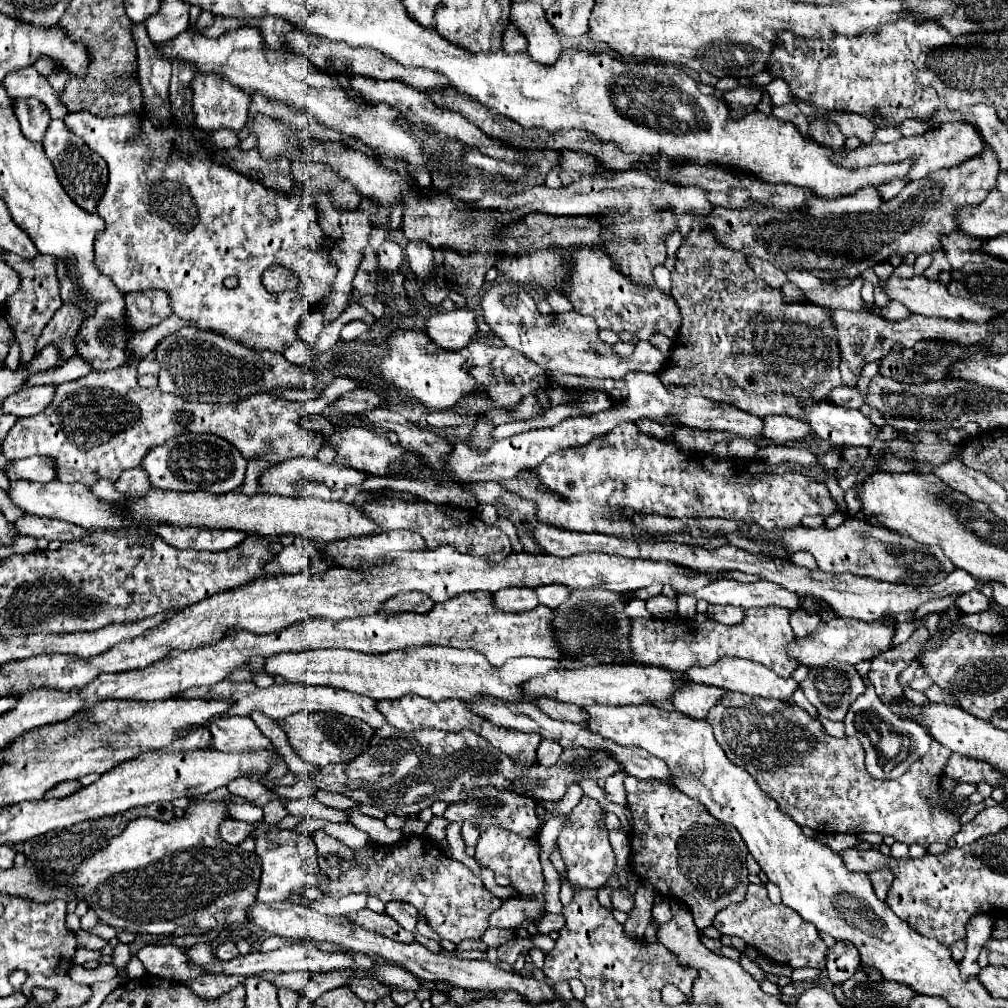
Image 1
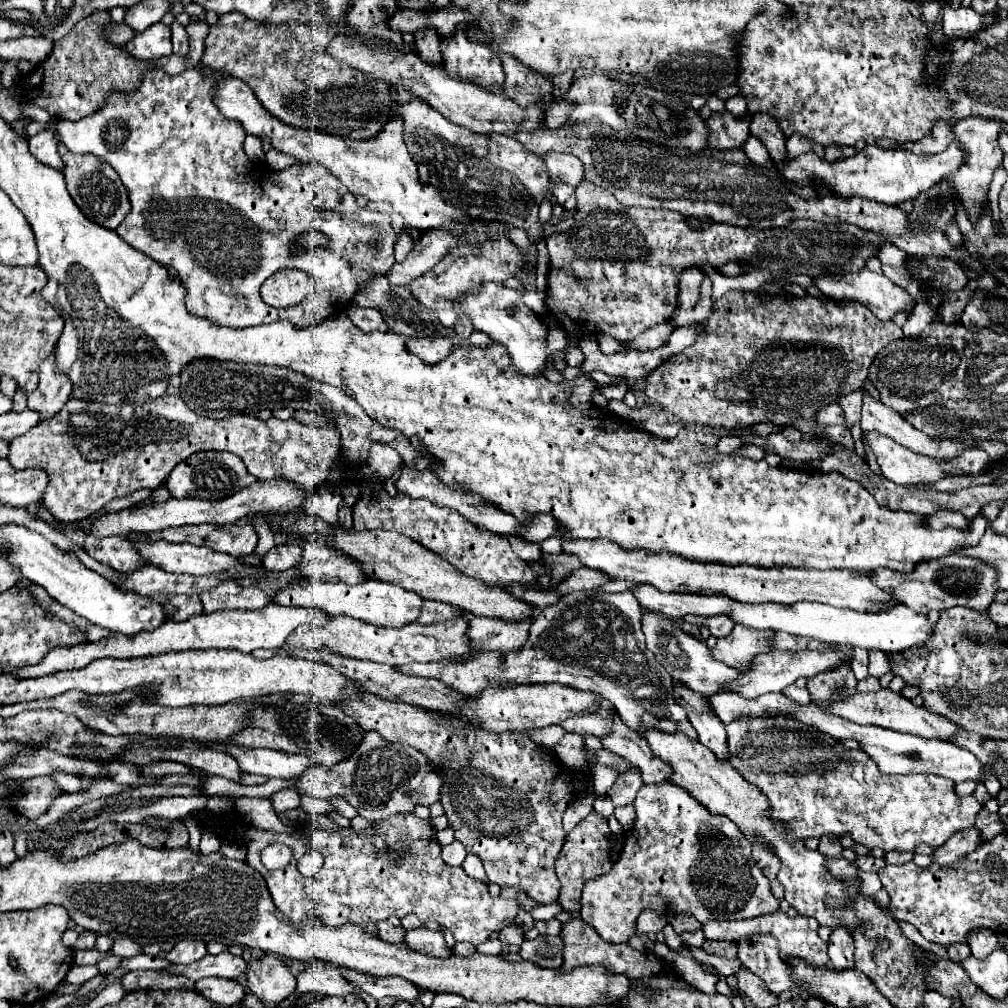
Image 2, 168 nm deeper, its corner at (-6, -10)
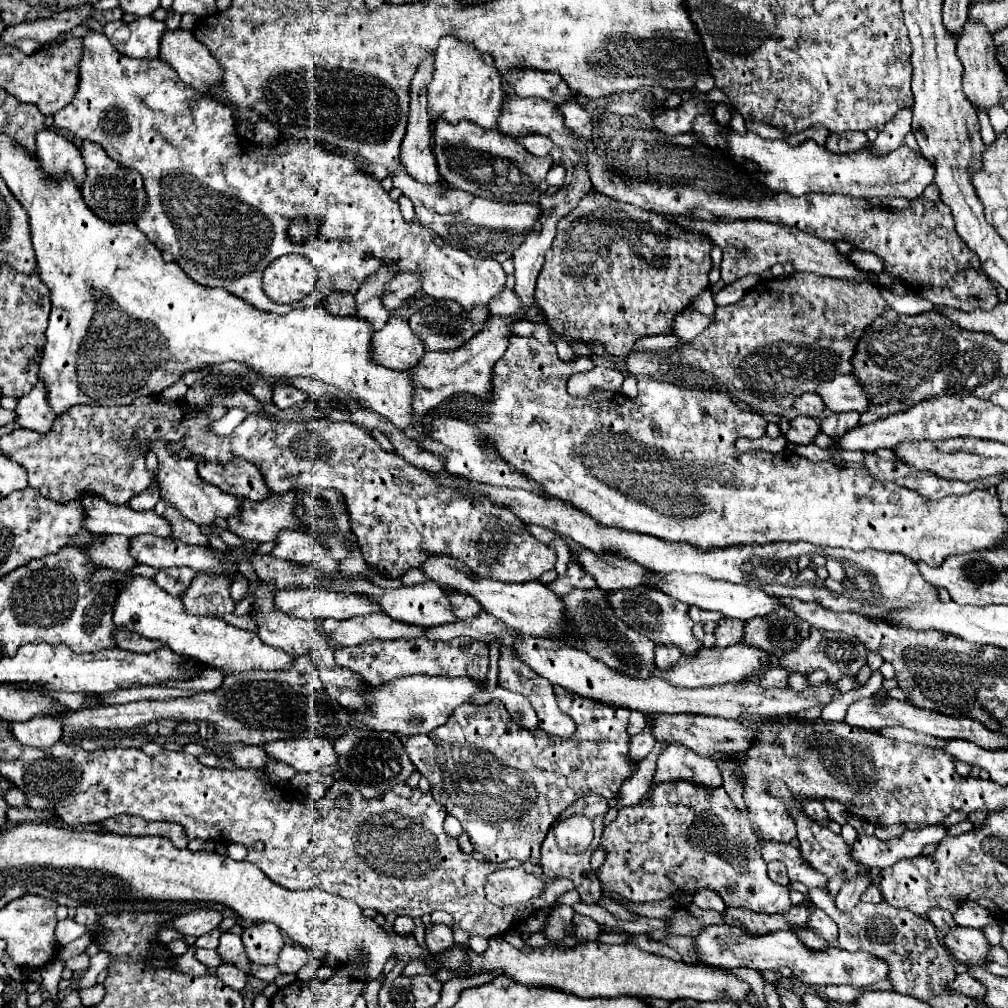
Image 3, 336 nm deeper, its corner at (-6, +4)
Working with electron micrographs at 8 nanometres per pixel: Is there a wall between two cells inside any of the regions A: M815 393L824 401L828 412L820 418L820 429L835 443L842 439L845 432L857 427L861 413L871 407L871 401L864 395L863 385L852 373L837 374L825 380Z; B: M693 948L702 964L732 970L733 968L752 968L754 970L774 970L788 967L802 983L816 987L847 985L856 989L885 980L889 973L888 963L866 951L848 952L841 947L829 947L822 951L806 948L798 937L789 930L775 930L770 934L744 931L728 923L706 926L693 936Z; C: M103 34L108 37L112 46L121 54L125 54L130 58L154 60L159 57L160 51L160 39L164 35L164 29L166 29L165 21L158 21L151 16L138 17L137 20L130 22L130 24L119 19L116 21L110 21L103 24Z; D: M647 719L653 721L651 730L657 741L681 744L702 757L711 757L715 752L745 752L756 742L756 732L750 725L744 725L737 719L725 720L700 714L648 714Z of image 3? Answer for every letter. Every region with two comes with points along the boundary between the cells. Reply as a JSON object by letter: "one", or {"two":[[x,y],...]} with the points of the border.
{"A":{"two":[[828,413],[845,411],[857,411],[860,413]]},"B":"one","C":"one","D":"one"}

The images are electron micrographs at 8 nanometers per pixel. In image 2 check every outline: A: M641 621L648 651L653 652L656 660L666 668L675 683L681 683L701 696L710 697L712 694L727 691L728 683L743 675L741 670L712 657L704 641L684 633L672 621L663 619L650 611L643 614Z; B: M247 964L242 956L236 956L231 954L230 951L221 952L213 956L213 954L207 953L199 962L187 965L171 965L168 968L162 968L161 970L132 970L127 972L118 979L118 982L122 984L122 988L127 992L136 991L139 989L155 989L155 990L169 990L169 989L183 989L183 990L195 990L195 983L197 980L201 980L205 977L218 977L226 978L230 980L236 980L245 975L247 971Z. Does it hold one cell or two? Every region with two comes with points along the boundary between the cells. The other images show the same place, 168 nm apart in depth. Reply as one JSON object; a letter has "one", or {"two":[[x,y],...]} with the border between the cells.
{"A":"one","B":{"two":[[161,971],[186,975],[195,982]]}}

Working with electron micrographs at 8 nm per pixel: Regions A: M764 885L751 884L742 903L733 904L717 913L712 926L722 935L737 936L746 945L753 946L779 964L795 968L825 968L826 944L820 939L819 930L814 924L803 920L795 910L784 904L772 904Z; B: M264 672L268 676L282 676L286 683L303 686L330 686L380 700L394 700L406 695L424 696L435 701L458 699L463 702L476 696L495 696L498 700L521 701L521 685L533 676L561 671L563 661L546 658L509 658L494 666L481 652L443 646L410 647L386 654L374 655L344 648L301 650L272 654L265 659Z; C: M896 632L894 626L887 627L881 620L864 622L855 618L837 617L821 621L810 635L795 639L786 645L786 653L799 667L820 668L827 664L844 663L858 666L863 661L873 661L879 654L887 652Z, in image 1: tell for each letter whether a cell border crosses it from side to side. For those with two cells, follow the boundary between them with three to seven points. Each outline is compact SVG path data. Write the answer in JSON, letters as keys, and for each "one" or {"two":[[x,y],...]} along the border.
{"A":"one","B":"one","C":"one"}

